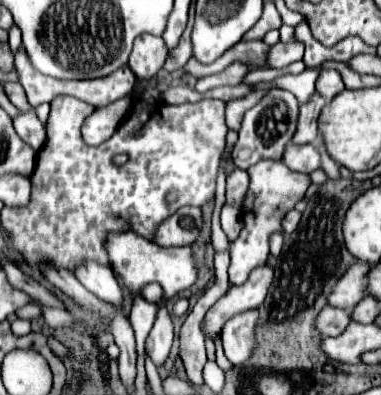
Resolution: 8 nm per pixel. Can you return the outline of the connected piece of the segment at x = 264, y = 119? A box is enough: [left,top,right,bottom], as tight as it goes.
[234,90,298,170]

